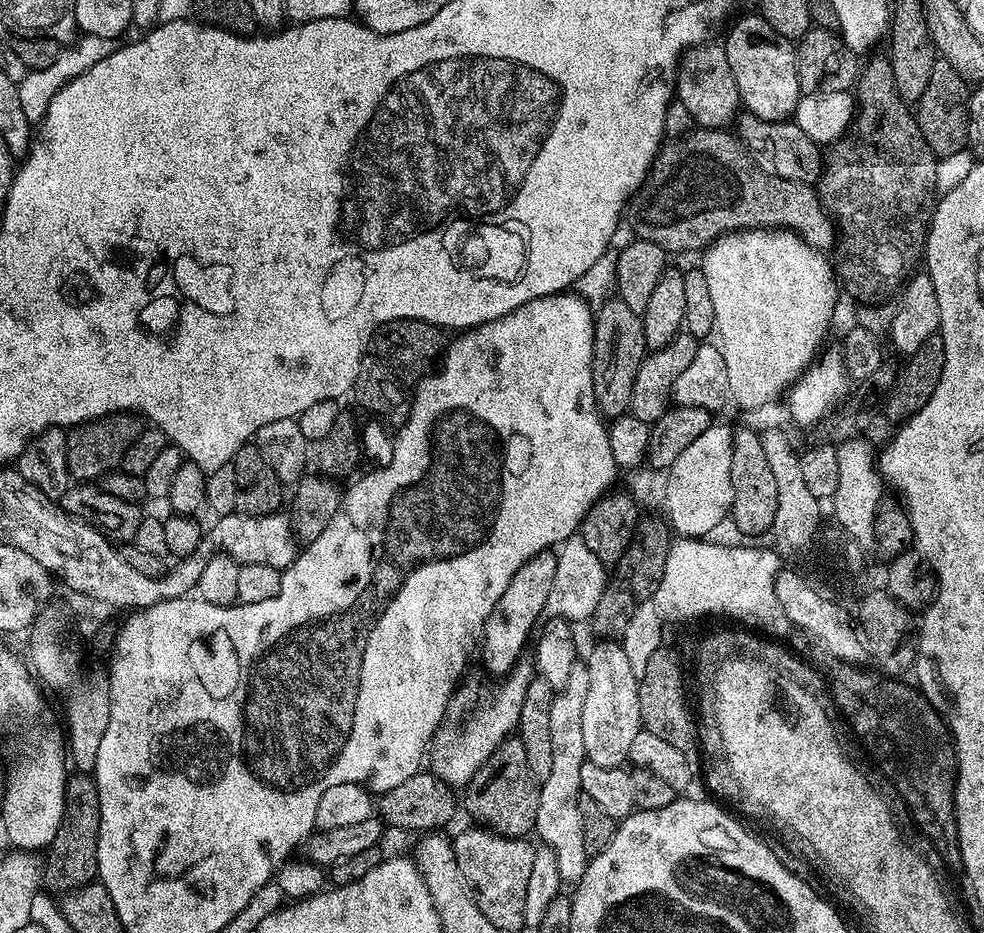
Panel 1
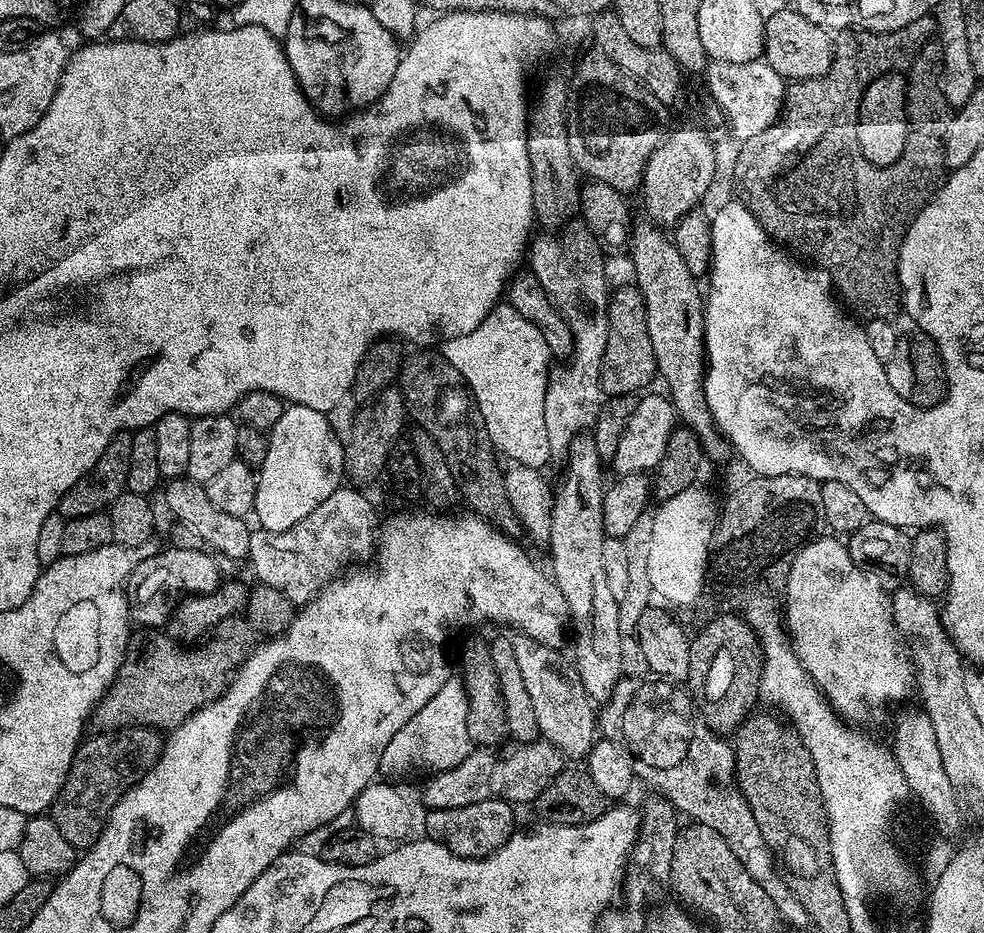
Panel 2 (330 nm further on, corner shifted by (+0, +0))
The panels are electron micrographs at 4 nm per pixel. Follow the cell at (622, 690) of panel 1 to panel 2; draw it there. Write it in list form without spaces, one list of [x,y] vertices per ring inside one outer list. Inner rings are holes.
[[[581,434],[572,439],[567,460],[568,469],[560,485],[557,483],[554,488],[553,525],[546,545],[547,551],[552,551],[550,575],[558,590],[562,590],[562,598],[566,598],[570,628],[573,633],[576,631],[576,675],[592,701],[606,702],[623,673],[620,601],[614,598],[602,566],[602,542],[606,539],[602,526],[606,479],[600,469],[598,446],[594,446],[591,435]]]

